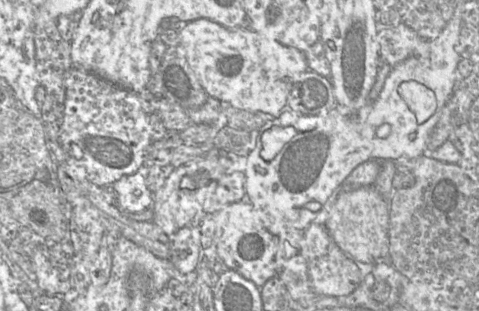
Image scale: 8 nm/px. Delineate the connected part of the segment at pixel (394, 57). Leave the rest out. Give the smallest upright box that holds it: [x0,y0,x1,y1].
[379,23,432,67]

